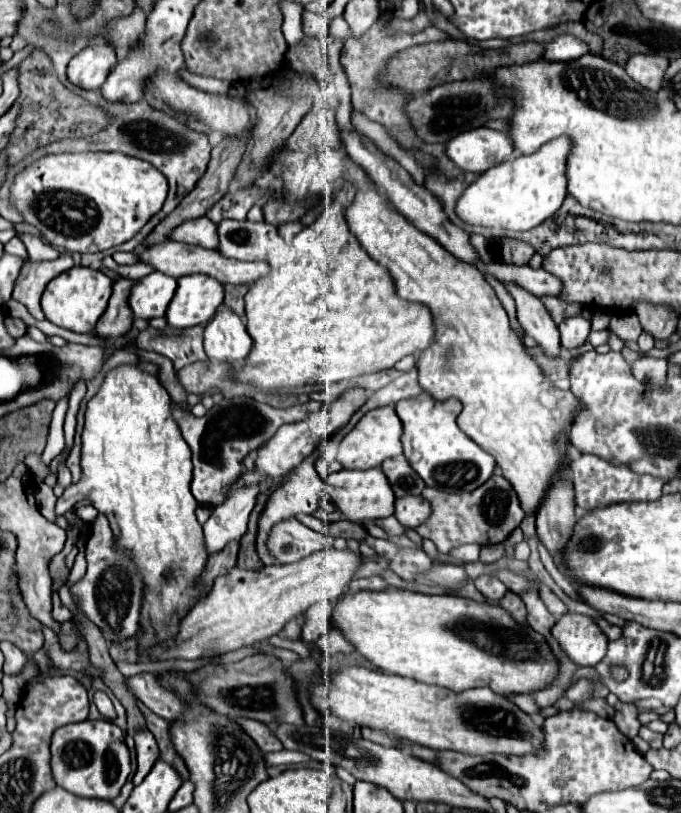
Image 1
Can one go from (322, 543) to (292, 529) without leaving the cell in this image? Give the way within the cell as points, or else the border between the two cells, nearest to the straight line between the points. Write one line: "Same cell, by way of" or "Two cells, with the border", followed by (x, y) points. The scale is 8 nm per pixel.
Same cell, by way of (308, 535)

